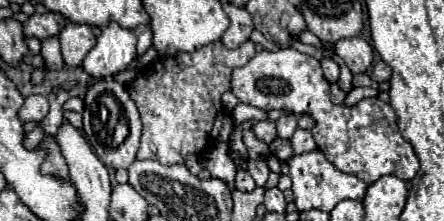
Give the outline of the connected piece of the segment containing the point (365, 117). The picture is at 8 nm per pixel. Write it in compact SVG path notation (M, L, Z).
M294 47L278 51L260 51L246 65L232 71L232 93L238 101L262 111L286 109L294 115L308 113L316 119L312 135L318 149L340 171L352 173L368 185L384 175L396 175L404 181L412 179L420 169L420 161L412 145L402 137L392 107L378 97L364 99L354 107L332 105L330 83L322 75L320 61L304 55Z

